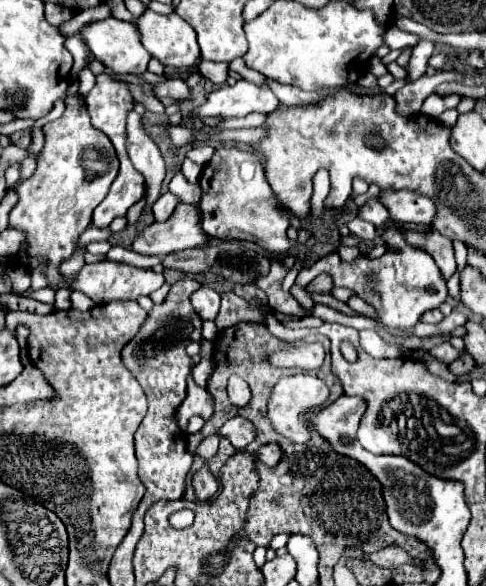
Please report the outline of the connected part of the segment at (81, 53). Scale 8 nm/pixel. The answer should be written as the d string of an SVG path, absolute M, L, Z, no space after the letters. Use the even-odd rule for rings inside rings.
M79 33L67 35L67 49L69 49L69 53L75 59L75 63L73 63L73 75L77 75L77 71L83 67L85 59L89 55L89 51L87 51L87 47L85 47L85 43L83 43L83 39L81 39Z

